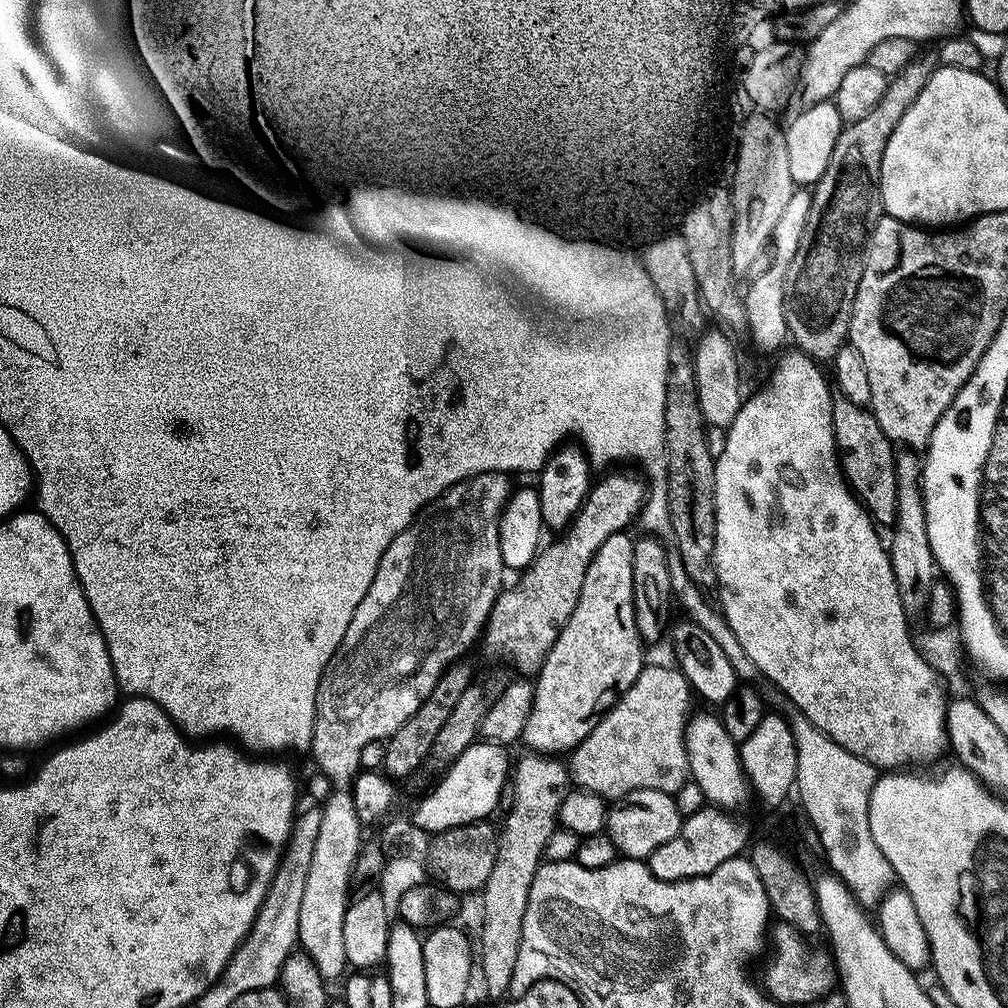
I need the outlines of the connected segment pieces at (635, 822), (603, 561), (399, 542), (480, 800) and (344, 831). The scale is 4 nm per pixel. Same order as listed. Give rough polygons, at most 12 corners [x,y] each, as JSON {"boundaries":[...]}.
{"boundaries":[[[638,790],[611,807],[617,853],[651,861],[685,816],[670,792]],[[636,540],[590,562],[522,741],[579,748],[644,672]],[[505,473],[425,508],[318,686],[333,789],[483,637]],[[477,742],[412,821],[431,836],[499,811],[509,749]],[[332,794],[302,894],[303,951],[323,979],[348,968],[344,924],[364,836]]]}

